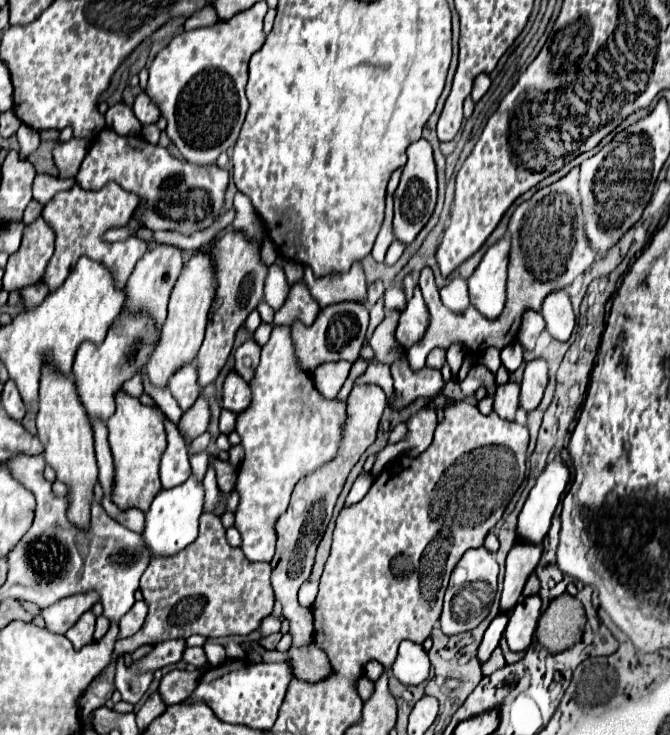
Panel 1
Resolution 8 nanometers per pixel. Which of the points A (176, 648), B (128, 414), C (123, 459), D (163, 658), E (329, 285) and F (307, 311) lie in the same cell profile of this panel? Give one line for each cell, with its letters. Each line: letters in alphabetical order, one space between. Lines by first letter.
A D
B C
E
F

